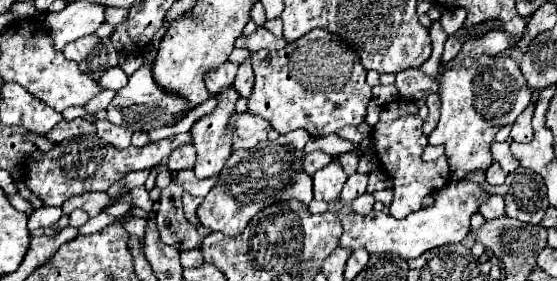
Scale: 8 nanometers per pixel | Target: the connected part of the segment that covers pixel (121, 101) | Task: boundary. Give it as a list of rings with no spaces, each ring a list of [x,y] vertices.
[[[144,64],[140,70],[136,70],[128,84],[116,92],[114,100],[108,104],[108,120],[112,124],[120,124],[120,126],[132,126],[132,124],[138,124],[138,130],[142,132],[150,132],[154,128],[160,128],[160,126],[166,126],[176,114],[182,114],[186,104],[180,96],[176,94],[168,94],[164,92],[160,86],[156,86],[154,78],[152,78],[152,64]]]

